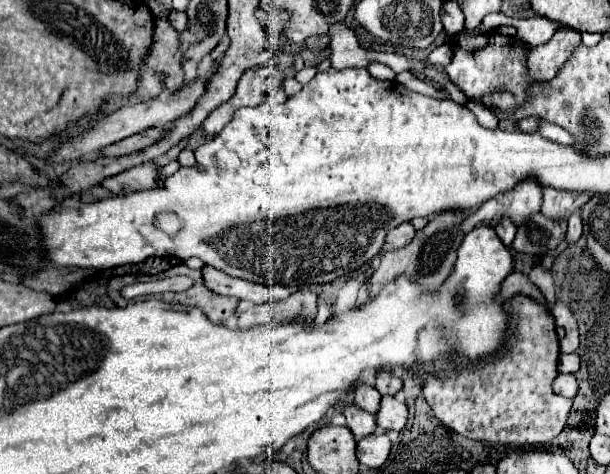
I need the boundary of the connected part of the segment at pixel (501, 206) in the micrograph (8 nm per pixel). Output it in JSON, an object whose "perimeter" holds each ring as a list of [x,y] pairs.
{"perimeter":[[[532,177],[520,181],[512,191],[500,193],[494,199],[486,201],[478,211],[474,211],[462,225],[466,233],[476,227],[478,223],[500,219],[500,217],[512,217],[516,225],[524,223],[524,217],[540,211],[542,205],[542,189],[540,183]]]}

